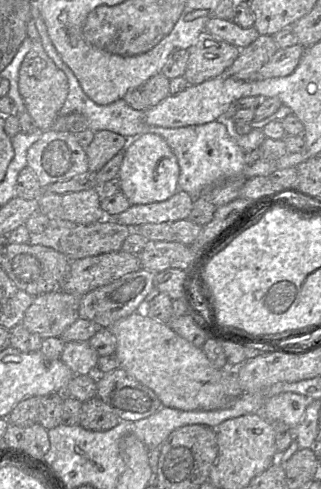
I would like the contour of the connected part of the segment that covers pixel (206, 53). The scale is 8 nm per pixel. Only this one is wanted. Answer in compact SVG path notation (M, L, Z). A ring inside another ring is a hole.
M204 30L189 48L184 77L192 85L221 76L234 63L240 51Z

